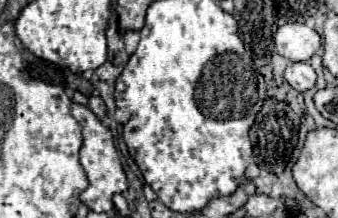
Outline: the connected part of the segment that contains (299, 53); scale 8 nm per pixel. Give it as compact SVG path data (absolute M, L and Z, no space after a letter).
M286 23L274 35L276 53L290 61L308 61L320 49L320 35L304 23Z

